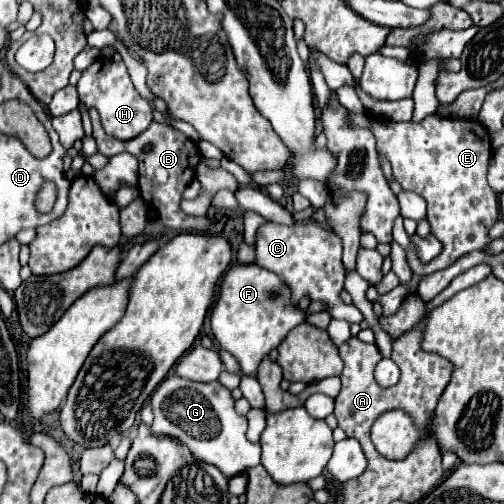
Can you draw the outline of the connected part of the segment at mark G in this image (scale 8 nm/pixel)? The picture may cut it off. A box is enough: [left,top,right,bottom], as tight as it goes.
[150,374,260,478]

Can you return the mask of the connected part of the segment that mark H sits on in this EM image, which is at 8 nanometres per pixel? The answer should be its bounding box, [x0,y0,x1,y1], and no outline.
[78,58,152,140]

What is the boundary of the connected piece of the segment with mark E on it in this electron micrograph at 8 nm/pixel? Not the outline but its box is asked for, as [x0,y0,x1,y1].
[348,112,500,276]

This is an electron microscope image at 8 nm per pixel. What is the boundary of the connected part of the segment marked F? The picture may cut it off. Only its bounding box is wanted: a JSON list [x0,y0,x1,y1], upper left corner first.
[212,264,304,376]

